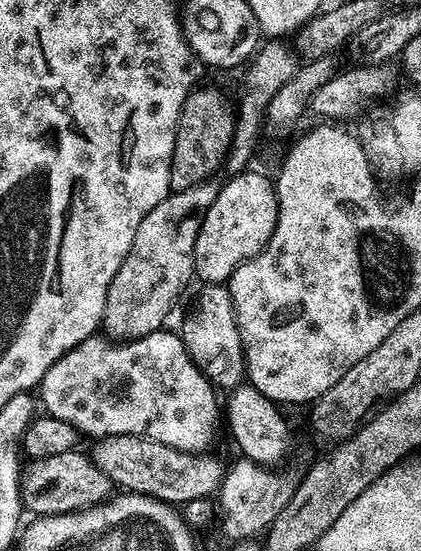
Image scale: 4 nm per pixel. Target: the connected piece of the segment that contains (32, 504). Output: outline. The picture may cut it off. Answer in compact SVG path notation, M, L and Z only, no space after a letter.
M76 448L69 452L61 452L57 456L32 458L22 467L19 475L19 498L23 502L24 511L35 516L49 514L68 514L73 510L86 510L89 506L97 506L112 493L113 484L93 463L82 449Z

